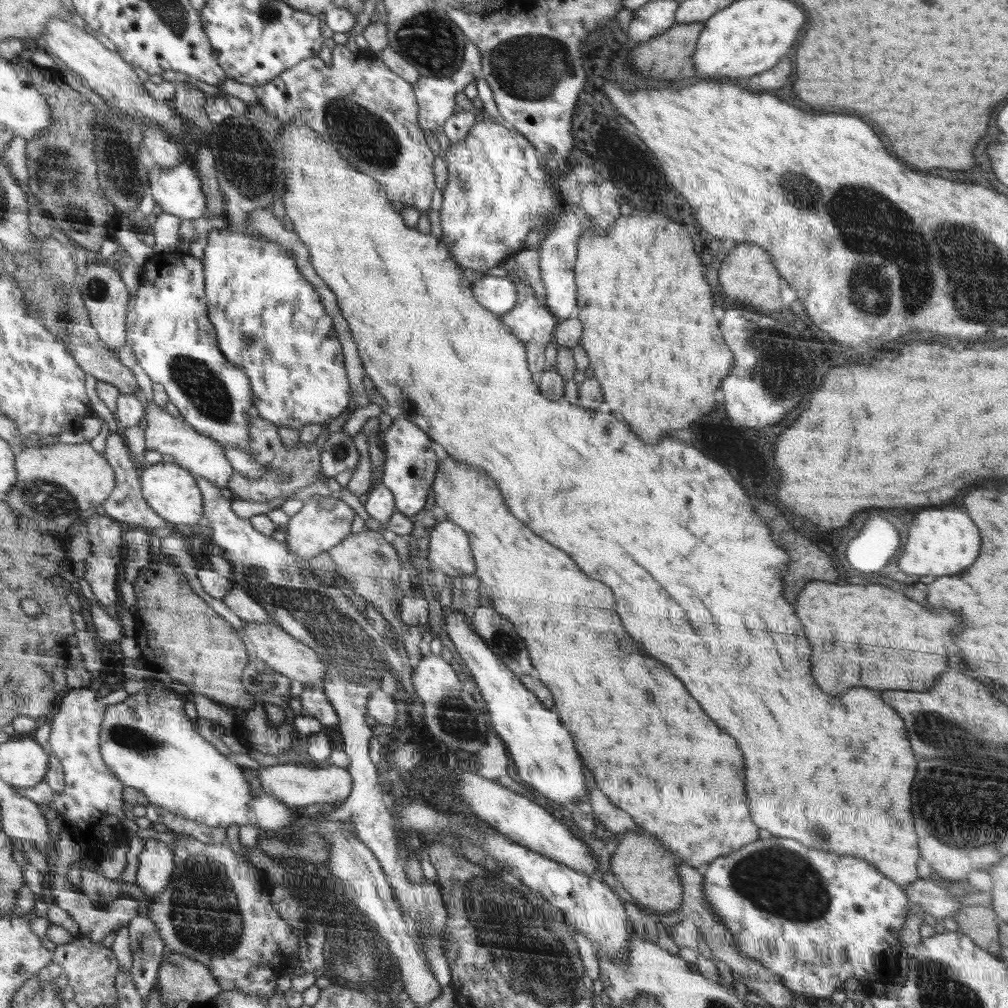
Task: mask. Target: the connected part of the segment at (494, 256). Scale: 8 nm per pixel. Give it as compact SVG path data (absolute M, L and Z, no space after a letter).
M482 114L463 142L447 144L444 141L443 147L443 162L446 164L448 179L444 185L444 202L440 210L441 240L452 250L453 259L458 264L484 272L492 266L499 266L502 260L524 249L528 232L538 230L542 234L542 226L548 222L548 214L554 216L554 184L550 182L550 170L546 172L548 166L544 164L544 158L540 158L540 152L522 133L509 124L503 125Z

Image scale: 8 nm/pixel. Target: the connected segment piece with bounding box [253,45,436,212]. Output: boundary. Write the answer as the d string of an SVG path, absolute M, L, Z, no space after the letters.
M336 45L332 51L332 62L324 63L320 57L311 56L296 66L282 72L270 82L254 85L257 100L270 116L282 124L306 123L324 140L334 145L340 156L352 164L358 172L373 177L388 194L389 200L401 202L419 211L430 209L434 194L434 154L424 142L424 134L418 128L418 104L414 98L412 83L394 74L393 69L379 58L358 58L346 45Z

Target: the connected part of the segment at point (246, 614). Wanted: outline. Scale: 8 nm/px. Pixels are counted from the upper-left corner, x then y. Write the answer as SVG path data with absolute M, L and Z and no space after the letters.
M238 584L233 585L222 601L243 621L254 623L263 622L264 624L266 624L267 621L274 621L268 614L268 611L264 610L264 607L260 606L260 604L246 592L246 589L240 587Z

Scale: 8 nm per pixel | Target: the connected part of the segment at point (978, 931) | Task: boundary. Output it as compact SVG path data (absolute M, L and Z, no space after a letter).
M990 906L963 907L953 916L958 929L969 936L980 948L998 956L999 927L1002 920Z

